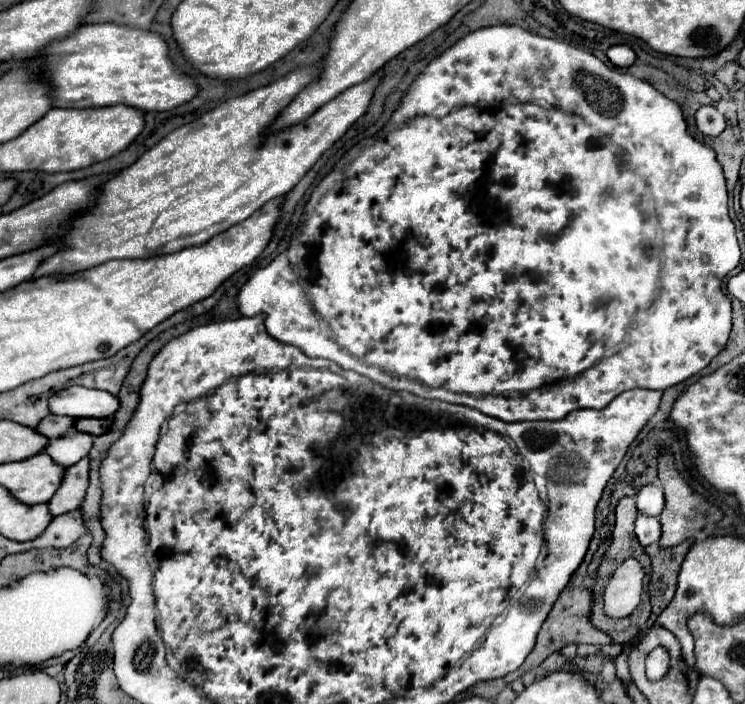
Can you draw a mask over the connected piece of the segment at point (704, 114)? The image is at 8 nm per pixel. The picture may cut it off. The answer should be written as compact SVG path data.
M701 106L695 114L695 122L699 132L703 132L705 136L719 136L725 130L725 118L717 114L713 106Z

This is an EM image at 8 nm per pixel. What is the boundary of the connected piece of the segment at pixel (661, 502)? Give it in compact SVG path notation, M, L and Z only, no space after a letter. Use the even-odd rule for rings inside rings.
M649 484L645 488L639 490L639 494L635 496L637 502L637 510L643 516L653 516L659 518L663 508L665 508L665 496L663 496L663 488L657 484Z

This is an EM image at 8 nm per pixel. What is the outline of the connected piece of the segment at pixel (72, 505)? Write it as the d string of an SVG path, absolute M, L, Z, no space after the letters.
M83 458L65 470L63 482L49 502L51 514L59 516L71 510L79 510L85 500L87 488L89 488L89 460Z

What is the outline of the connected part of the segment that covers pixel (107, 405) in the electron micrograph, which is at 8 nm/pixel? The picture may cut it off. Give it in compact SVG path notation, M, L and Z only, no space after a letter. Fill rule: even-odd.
M69 386L49 400L53 414L71 418L107 418L117 412L117 396L83 386Z

